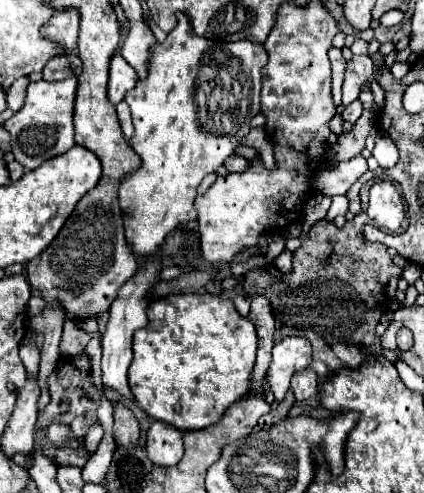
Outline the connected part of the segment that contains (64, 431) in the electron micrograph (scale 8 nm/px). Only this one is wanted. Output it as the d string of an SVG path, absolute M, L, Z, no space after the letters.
M53 423L53 427L49 427L47 431L47 437L49 441L57 443L57 447L61 447L69 439L69 427L61 427L59 423Z

